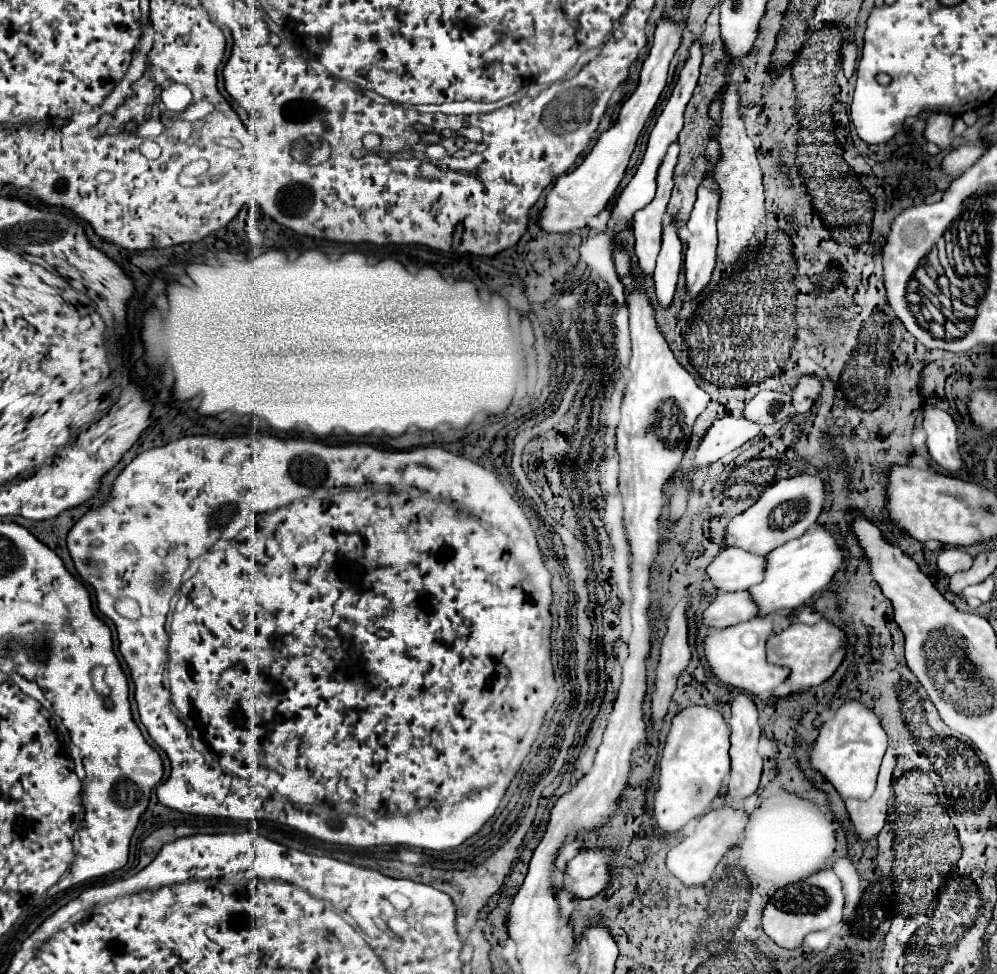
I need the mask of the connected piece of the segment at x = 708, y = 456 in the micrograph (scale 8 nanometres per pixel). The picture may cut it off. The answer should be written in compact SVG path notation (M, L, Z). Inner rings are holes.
M726 416L722 420L716 420L712 428L706 432L700 448L696 450L696 462L710 464L712 460L726 456L728 452L740 448L744 442L756 438L760 432L762 426L746 418Z

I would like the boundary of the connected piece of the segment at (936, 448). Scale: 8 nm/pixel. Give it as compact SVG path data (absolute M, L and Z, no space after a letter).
M926 408L922 426L928 434L930 456L950 472L958 470L962 466L962 458L958 452L956 424L952 416L940 408Z

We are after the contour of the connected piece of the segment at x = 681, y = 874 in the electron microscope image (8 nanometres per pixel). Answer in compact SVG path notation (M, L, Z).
M718 806L714 810L710 810L706 816L700 818L700 822L696 824L694 832L688 834L684 838L684 842L680 842L678 846L674 846L668 852L666 858L666 866L668 870L684 884L684 886L698 886L698 884L706 884L714 872L714 868L718 866L718 862L722 860L722 856L738 842L738 838L742 836L744 828L748 822L748 812L734 808L734 806Z

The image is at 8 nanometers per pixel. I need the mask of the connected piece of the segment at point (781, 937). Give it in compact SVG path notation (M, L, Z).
M826 868L822 872L816 872L808 876L806 880L788 884L780 888L772 900L768 902L764 914L762 914L762 926L764 932L782 948L798 948L806 934L816 930L828 930L830 926L836 926L842 922L842 906L844 906L844 894L840 878L834 874L832 868Z

